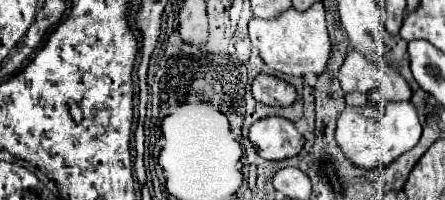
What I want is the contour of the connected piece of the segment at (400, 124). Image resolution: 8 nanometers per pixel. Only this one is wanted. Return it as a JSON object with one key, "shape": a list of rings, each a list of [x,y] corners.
{"shape":[[[393,102],[387,104],[385,108],[379,106],[347,106],[339,120],[337,120],[337,130],[335,130],[335,140],[353,162],[353,166],[363,168],[363,170],[383,170],[387,168],[397,156],[409,152],[421,138],[421,124],[417,118],[417,110],[411,102]]]}

